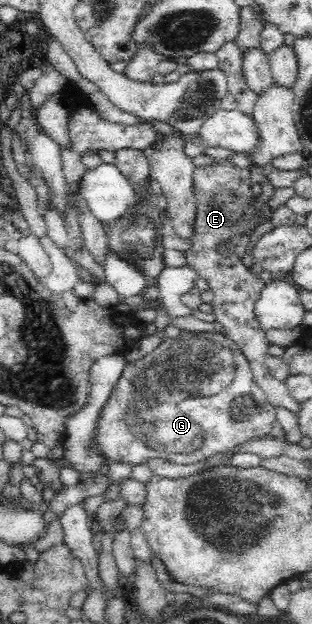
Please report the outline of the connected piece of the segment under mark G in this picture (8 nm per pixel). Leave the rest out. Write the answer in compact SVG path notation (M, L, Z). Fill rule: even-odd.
M181 331L180 336L176 336L174 340L165 338L160 342L157 348L154 348L148 356L142 357L140 360L126 362L124 365L122 376L116 384L112 394L108 398L103 409L98 413L91 434L92 453L104 459L104 465L108 464L128 464L128 466L138 466L148 463L152 458L168 461L176 465L198 464L214 459L215 457L224 457L238 451L240 446L244 446L246 442L252 440L262 440L269 438L272 434L272 428L276 426L275 408L268 403L264 392L254 381L251 366L248 360L244 357L242 350L237 346L234 340L229 340L226 336L218 331L214 332L188 332Z

